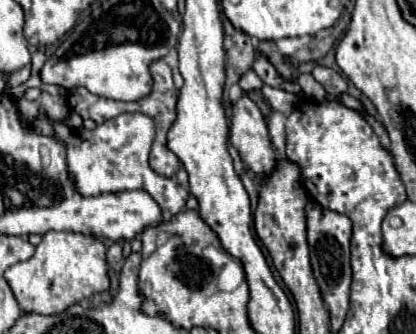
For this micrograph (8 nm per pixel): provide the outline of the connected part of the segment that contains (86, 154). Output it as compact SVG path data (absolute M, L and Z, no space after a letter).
M124 113L118 115L96 129L78 129L70 131L66 125L54 123L54 131L60 137L62 145L68 151L68 169L76 175L76 189L82 195L100 195L100 193L116 193L116 191L132 191L144 189L150 197L160 205L164 213L176 215L186 207L190 197L188 189L176 183L172 177L162 177L154 173L148 165L148 153L154 141L154 123L144 113Z

